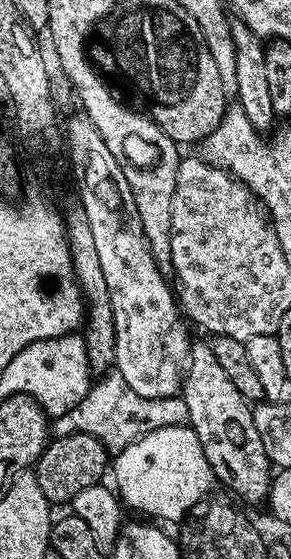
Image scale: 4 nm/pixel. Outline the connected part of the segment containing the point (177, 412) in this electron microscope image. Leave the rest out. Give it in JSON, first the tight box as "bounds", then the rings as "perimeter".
{"bounds":[53,369,188,455],"perimeter":[[[112,369],[92,384],[89,393],[73,409],[53,419],[53,431],[56,436],[72,435],[75,432],[95,436],[103,443],[108,454],[116,455],[145,433],[168,425],[186,424],[187,417],[188,406],[182,396],[143,398],[127,389],[124,377],[119,371]]]}

